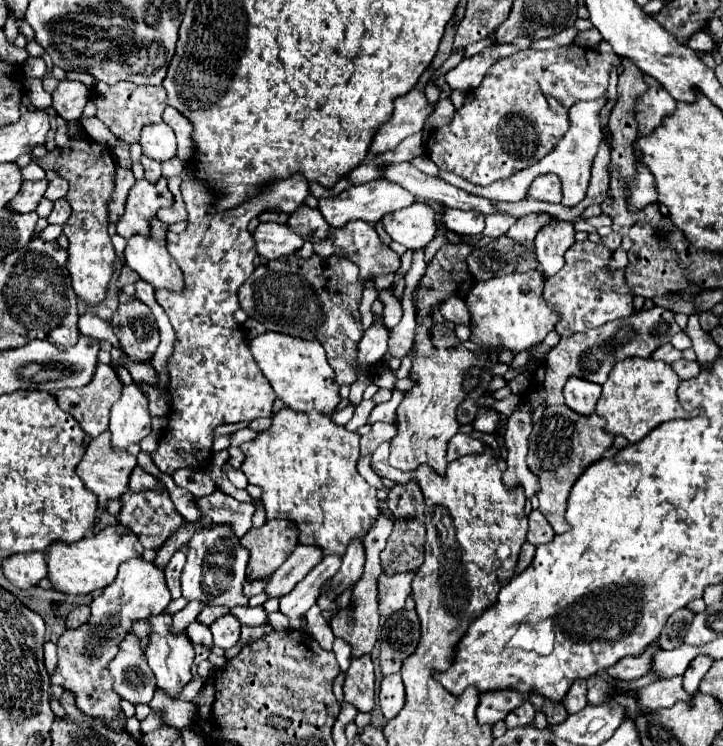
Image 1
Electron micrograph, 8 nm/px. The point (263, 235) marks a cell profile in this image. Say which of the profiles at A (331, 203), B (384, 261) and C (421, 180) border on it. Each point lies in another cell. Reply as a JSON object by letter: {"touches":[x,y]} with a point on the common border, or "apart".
{"A":"apart","B":{"touches":[295,231]},"C":"apart"}

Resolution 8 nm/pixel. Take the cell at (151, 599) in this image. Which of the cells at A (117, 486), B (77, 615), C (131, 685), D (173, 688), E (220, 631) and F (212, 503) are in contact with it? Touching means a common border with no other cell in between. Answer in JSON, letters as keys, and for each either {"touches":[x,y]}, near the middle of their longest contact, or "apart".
{"A":"apart","B":{"touches":[84,622]},"C":{"touches":[109,669]},"D":{"touches":[155,615]},"E":"apart","F":"apart"}

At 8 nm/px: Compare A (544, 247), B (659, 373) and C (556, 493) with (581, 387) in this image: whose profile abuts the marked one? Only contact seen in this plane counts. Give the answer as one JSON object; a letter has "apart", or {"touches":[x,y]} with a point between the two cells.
{"A":"apart","B":{"touches":[597,399]},"C":{"touches":[577,412]}}

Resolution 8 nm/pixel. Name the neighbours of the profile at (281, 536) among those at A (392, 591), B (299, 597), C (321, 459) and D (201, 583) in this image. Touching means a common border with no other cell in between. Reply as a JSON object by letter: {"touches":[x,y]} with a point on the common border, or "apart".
{"A":"apart","B":"apart","C":{"touches":[290,523]},"D":{"touches":[248,557]}}

